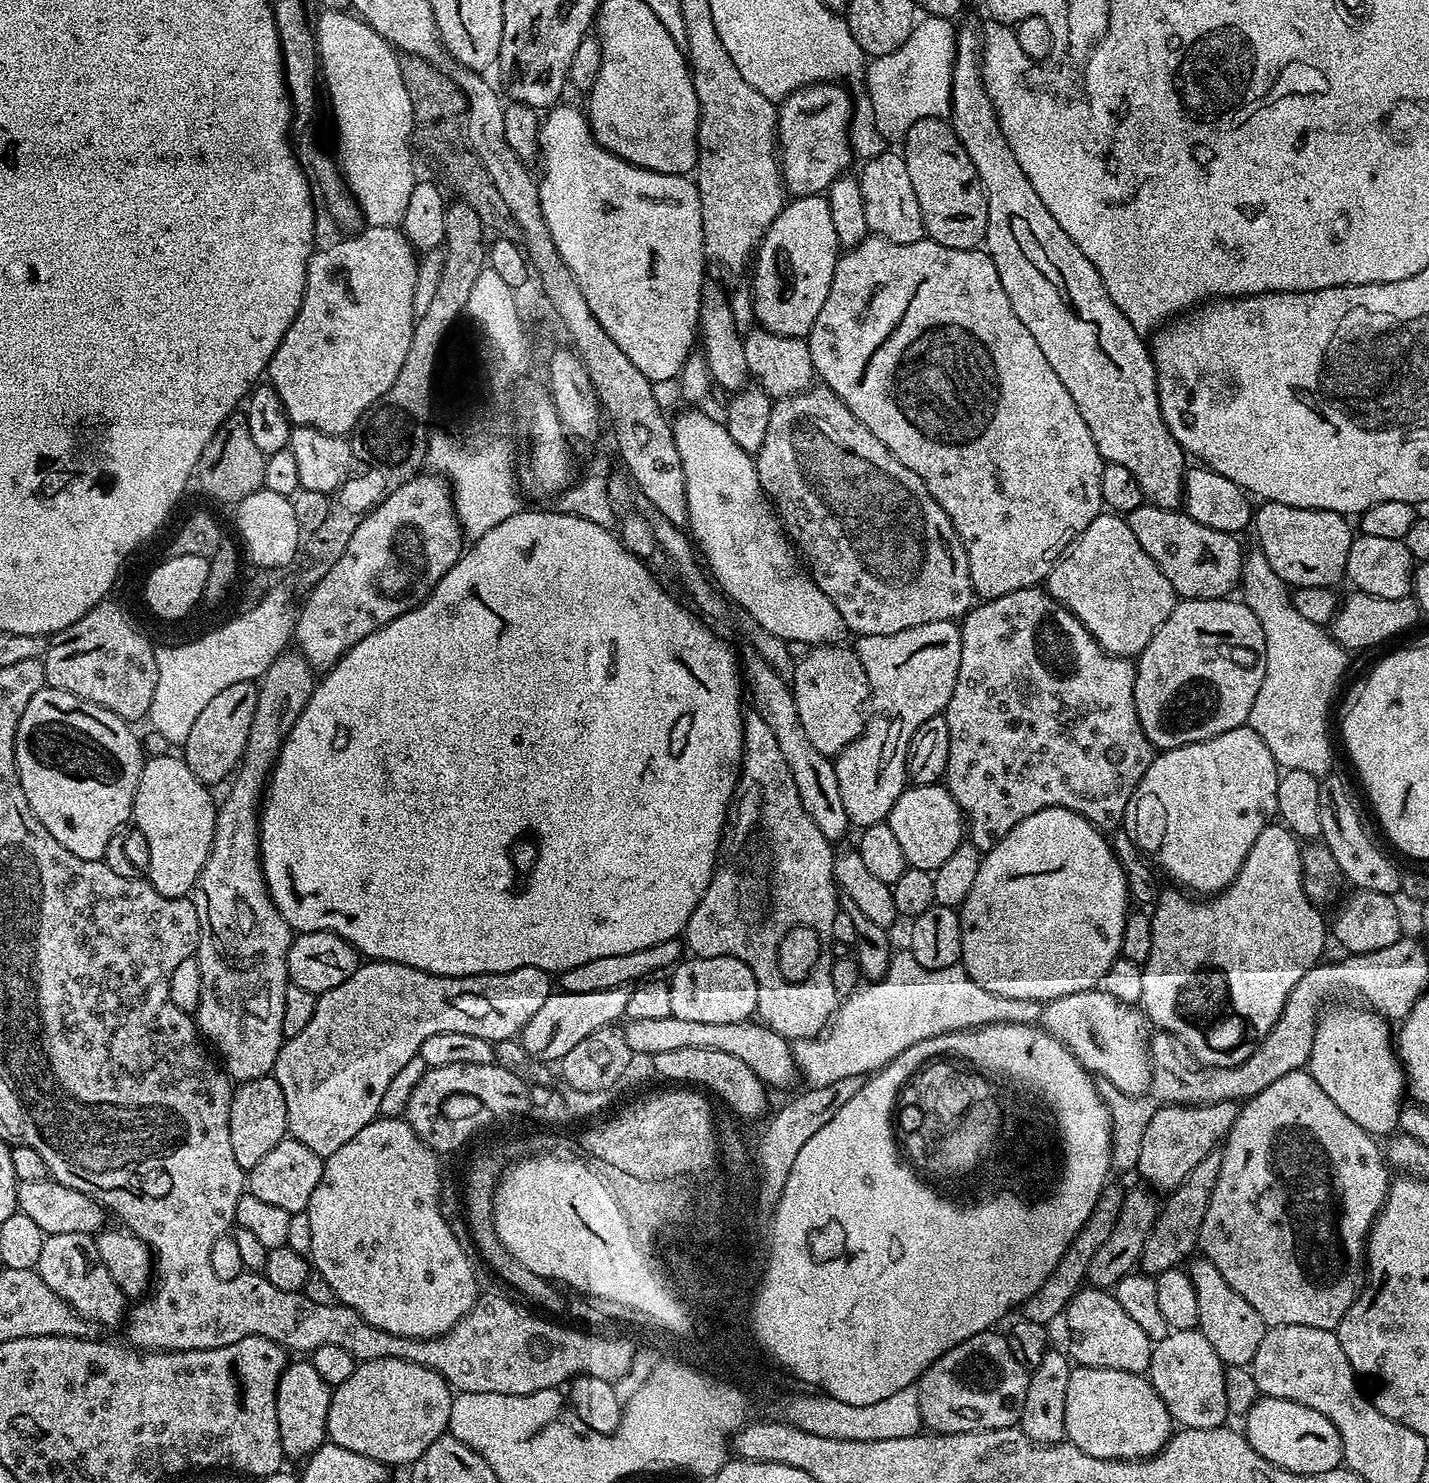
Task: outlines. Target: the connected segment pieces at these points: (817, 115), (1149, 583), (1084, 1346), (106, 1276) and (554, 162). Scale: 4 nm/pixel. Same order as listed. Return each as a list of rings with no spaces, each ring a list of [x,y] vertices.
[[[835,83],[809,84],[807,88],[792,93],[791,96],[779,101],[776,113],[776,143],[780,174],[784,178],[784,186],[789,197],[818,196],[827,193],[828,188],[840,176],[849,171],[848,163],[853,163],[852,146],[848,132],[852,123],[853,97],[848,97],[844,86]]]
[[[1111,510],[1101,511],[1100,515],[1082,530],[1082,534],[1068,546],[1068,551],[1052,565],[1046,581],[1046,591],[1062,606],[1066,606],[1090,630],[1092,637],[1110,656],[1136,658],[1150,642],[1152,635],[1166,622],[1170,610],[1178,603],[1170,578],[1158,570],[1154,558],[1142,550],[1134,530],[1130,530],[1127,519]]]
[[[1091,1286],[1081,1287],[1075,1298],[1068,1303],[1067,1320],[1068,1332],[1072,1335],[1070,1356],[1077,1365],[1102,1370],[1147,1373],[1154,1342],[1146,1338],[1146,1333],[1126,1315],[1126,1310],[1118,1306],[1111,1291]]]
[[[93,1233],[45,1236],[35,1270],[42,1282],[46,1282],[46,1286],[50,1286],[50,1290],[61,1296],[68,1307],[73,1308],[89,1325],[116,1328],[125,1323],[130,1308],[129,1297],[125,1296],[118,1282],[110,1278],[110,1270],[106,1270],[102,1254],[98,1254]]]
[[[563,104],[553,107],[547,113],[549,116],[543,117],[538,139],[538,156],[539,160],[541,159],[540,174],[538,172],[540,201],[542,202],[542,214],[546,218],[546,226],[550,230],[550,238],[554,238],[554,246],[558,246],[558,254],[562,254],[562,262],[566,262],[566,266],[570,266],[570,274],[574,274],[574,282],[578,282],[578,290],[582,290],[582,298],[586,298],[586,306],[590,306],[594,318],[598,318],[602,330],[606,330],[606,334],[610,334],[610,338],[614,338],[615,344],[622,349],[622,354],[626,354],[626,358],[630,358],[630,362],[634,362],[634,366],[638,366],[638,370],[642,370],[642,374],[646,374],[648,380],[655,382],[677,379],[684,369],[684,363],[688,361],[689,356],[693,355],[694,345],[698,340],[700,292],[706,283],[702,202],[700,201],[700,192],[696,189],[696,181],[687,175],[675,176],[642,169],[622,157],[615,156],[592,136],[587,115],[581,109],[579,112],[578,109]]]

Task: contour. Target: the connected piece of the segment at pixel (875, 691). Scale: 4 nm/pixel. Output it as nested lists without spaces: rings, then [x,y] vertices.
[[[955,620],[926,622],[910,630],[898,630],[898,634],[874,634],[855,641],[856,657],[862,662],[868,679],[870,711],[864,721],[864,732],[853,744],[846,746],[835,757],[838,776],[838,794],[842,794],[842,806],[846,806],[849,825],[863,830],[883,824],[888,819],[894,802],[904,793],[908,778],[908,748],[920,731],[922,722],[941,715],[954,694],[954,682],[958,678],[958,666],[962,662],[962,638],[960,624]]]

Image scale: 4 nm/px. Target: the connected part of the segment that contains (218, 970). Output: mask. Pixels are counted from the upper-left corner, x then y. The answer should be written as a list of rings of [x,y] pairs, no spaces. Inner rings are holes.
[[[296,650],[285,651],[283,656],[278,657],[265,671],[258,681],[258,706],[254,706],[254,718],[250,726],[250,738],[246,742],[246,750],[244,757],[241,758],[239,765],[231,777],[230,783],[227,785],[228,793],[224,796],[224,801],[219,801],[216,810],[216,825],[214,826],[214,842],[210,846],[210,854],[206,858],[206,866],[202,866],[200,876],[196,880],[194,889],[194,903],[198,910],[198,918],[200,919],[200,945],[196,948],[196,961],[200,964],[202,970],[202,998],[200,1005],[196,1007],[194,1019],[196,1027],[200,1029],[201,1037],[213,1049],[214,1047],[220,1051],[219,1059],[222,1061],[222,1067],[233,1081],[243,1082],[245,1080],[253,1080],[259,1076],[269,1075],[276,1067],[276,1059],[280,1053],[286,1039],[286,1031],[284,1032],[284,1003],[288,1000],[288,992],[290,993],[290,981],[288,979],[288,947],[292,944],[294,933],[292,927],[286,922],[286,918],[282,918],[282,914],[278,914],[278,906],[274,906],[274,902],[268,893],[266,886],[266,878],[262,870],[262,862],[260,861],[260,813],[262,811],[262,801],[266,795],[266,789],[269,779],[272,775],[272,769],[275,768],[277,760],[280,758],[280,751],[284,745],[284,739],[290,734],[290,730],[294,726],[294,722],[298,722],[298,718],[302,714],[302,710],[307,706],[309,698],[312,696],[314,687],[313,669],[310,667],[303,655]]]

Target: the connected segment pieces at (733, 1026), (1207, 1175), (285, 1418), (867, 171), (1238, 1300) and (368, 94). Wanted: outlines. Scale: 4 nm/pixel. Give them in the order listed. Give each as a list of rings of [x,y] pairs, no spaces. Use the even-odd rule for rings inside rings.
[[[684,1019],[683,1047],[722,1050],[734,1058],[746,1062],[764,1085],[774,1088],[778,1084],[788,1084],[797,1079],[796,1058],[792,1055],[792,1044],[782,1034],[755,1019],[742,1022],[697,1022]]]
[[[1214,1151],[1206,1158],[1202,1158],[1202,1162],[1198,1162],[1198,1166],[1194,1166],[1194,1170],[1190,1170],[1190,1174],[1186,1174],[1184,1181],[1165,1199],[1168,1201],[1165,1204],[1163,1201],[1152,1232],[1148,1235],[1146,1246],[1140,1255],[1139,1267],[1149,1276],[1157,1277],[1161,1272],[1177,1267],[1193,1255],[1192,1251],[1197,1251],[1202,1218],[1206,1218],[1206,1208],[1210,1206],[1210,1196],[1214,1194],[1214,1186],[1218,1182],[1220,1158],[1219,1151]]]
[[[296,1358],[284,1365],[284,1372],[280,1376],[276,1391],[276,1409],[278,1434],[285,1457],[307,1458],[315,1448],[325,1443],[332,1393],[333,1389],[326,1382],[322,1382],[318,1370],[314,1370],[311,1359]]]
[[[889,150],[878,154],[878,158],[867,161],[861,168],[864,169],[858,172],[858,179],[862,190],[862,202],[866,208],[869,233],[899,244],[909,244],[925,239],[926,233],[922,222],[922,210],[918,206],[918,194],[914,194],[914,186],[910,182],[910,170],[906,170],[903,155],[899,151]]]
[[[1206,1258],[1199,1259],[1193,1259],[1186,1268],[1189,1278],[1194,1282],[1194,1294],[1198,1294],[1198,1330],[1206,1342],[1214,1346],[1214,1354],[1218,1354],[1225,1366],[1251,1365],[1254,1354],[1258,1354],[1258,1346],[1262,1346],[1266,1331],[1262,1314],[1258,1314],[1258,1310],[1254,1310],[1254,1306],[1250,1306],[1250,1302],[1246,1302],[1246,1298],[1242,1298],[1242,1294],[1238,1294],[1238,1290],[1234,1290],[1226,1278],[1222,1278],[1222,1270],[1218,1270],[1214,1262]]]
[[[351,11],[325,12],[315,17],[316,54],[318,72],[322,77],[322,88],[328,92],[328,104],[332,107],[332,120],[336,123],[335,161],[351,192],[352,198],[359,204],[363,219],[368,224],[396,226],[404,217],[406,202],[410,190],[418,183],[418,175],[412,169],[413,117],[411,100],[402,82],[400,58],[392,45],[365,24]]]

